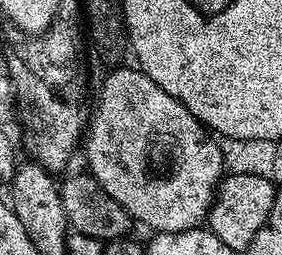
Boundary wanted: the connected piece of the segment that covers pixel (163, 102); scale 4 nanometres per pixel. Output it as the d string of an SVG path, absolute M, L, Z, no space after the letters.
M112 69L99 90L99 107L93 110L85 134L86 169L90 177L97 179L101 188L105 188L105 192L109 192L109 196L113 196L113 200L117 200L117 204L121 204L121 208L125 208L136 223L144 222L151 232L164 234L202 227L225 174L220 143L202 122L197 121L193 112L185 108L185 104L173 100L165 88L157 88L157 84L153 84L153 80L149 80L142 70L123 69Z

